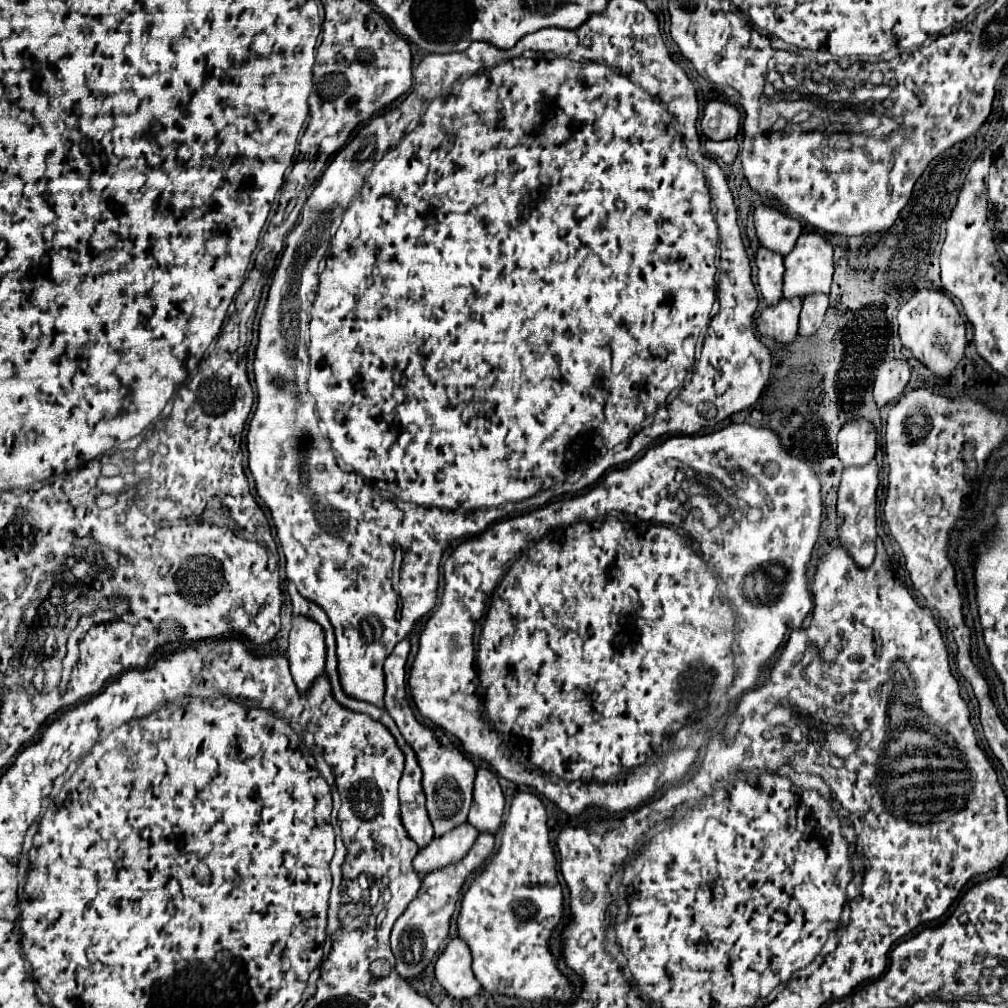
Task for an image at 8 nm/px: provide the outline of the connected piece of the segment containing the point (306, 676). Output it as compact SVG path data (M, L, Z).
M294 618L290 630L288 662L294 684L300 692L310 690L314 680L322 676L326 664L326 646L322 628L308 618Z

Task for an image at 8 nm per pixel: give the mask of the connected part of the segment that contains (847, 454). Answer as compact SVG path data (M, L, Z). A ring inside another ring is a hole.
M856 418L848 422L838 432L838 448L836 454L840 462L848 466L866 466L874 460L876 454L876 430L874 426L864 420Z

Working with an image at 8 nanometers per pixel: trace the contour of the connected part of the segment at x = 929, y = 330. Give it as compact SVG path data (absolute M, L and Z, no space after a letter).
M920 290L898 312L898 334L902 348L906 348L916 360L920 360L930 372L940 378L950 378L958 362L964 360L966 350L966 324L960 318L954 302L934 290Z

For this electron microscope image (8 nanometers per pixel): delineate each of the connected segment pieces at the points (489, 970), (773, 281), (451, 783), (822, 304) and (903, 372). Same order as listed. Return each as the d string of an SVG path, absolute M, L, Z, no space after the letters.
M520 792L514 796L512 800L512 806L510 806L510 814L504 822L504 828L502 828L502 846L500 850L492 856L492 860L488 862L488 866L474 878L474 882L470 884L468 892L464 894L464 900L462 900L462 910L460 910L460 916L458 916L458 938L464 940L472 952L472 970L474 970L474 976L476 980L482 984L482 988L490 994L508 994L510 998L518 998L518 1000L524 1000L524 1002L542 1002L542 1000L552 1000L556 1004L564 1004L572 998L574 994L574 986L570 984L570 980L558 970L556 966L556 960L550 952L550 936L554 932L554 928L560 924L562 920L562 900L564 900L564 894L562 894L562 888L556 880L556 874L548 872L548 868L556 868L556 856L554 856L554 850L550 846L550 836L548 836L548 824L546 824L548 816L546 816L546 808L542 804L542 800L536 796L536 794L530 794L530 792Z
M758 248L758 286L768 306L776 306L782 300L782 278L784 278L784 258L766 248Z
M402 640L402 642L396 644L392 654L384 662L384 674L386 674L384 704L386 704L388 714L394 718L396 726L400 728L400 734L406 738L406 742L416 752L418 764L420 764L422 774L424 774L422 776L422 788L424 788L424 794L426 794L428 816L430 816L430 822L434 826L434 838L440 838L442 834L454 830L456 826L460 826L468 820L476 768L446 736L440 736L436 730L430 730L428 726L420 724L414 718L414 714L412 714L412 710L406 702L406 696L404 696L404 686L406 686L404 678L406 678L408 652L410 652L410 642Z
M812 294L812 298L802 300L798 334L800 334L802 338L812 336L812 334L820 328L826 310L828 310L828 296L826 296L826 294Z
M888 358L876 374L874 382L874 402L878 408L884 408L904 396L906 384L910 380L910 366L902 360Z

